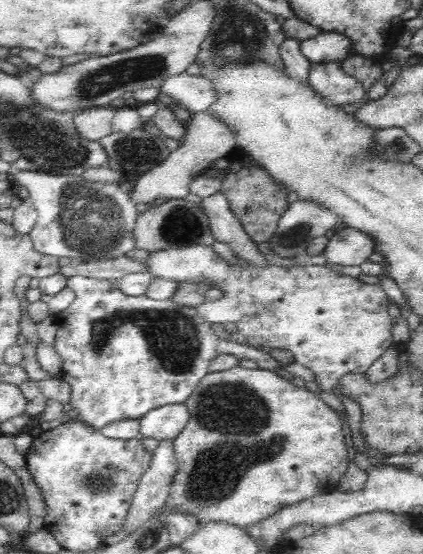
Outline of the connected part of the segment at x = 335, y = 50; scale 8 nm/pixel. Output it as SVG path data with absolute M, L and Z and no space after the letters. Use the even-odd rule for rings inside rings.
M321 33L300 42L303 56L313 62L344 61L353 54L352 42L341 33Z

